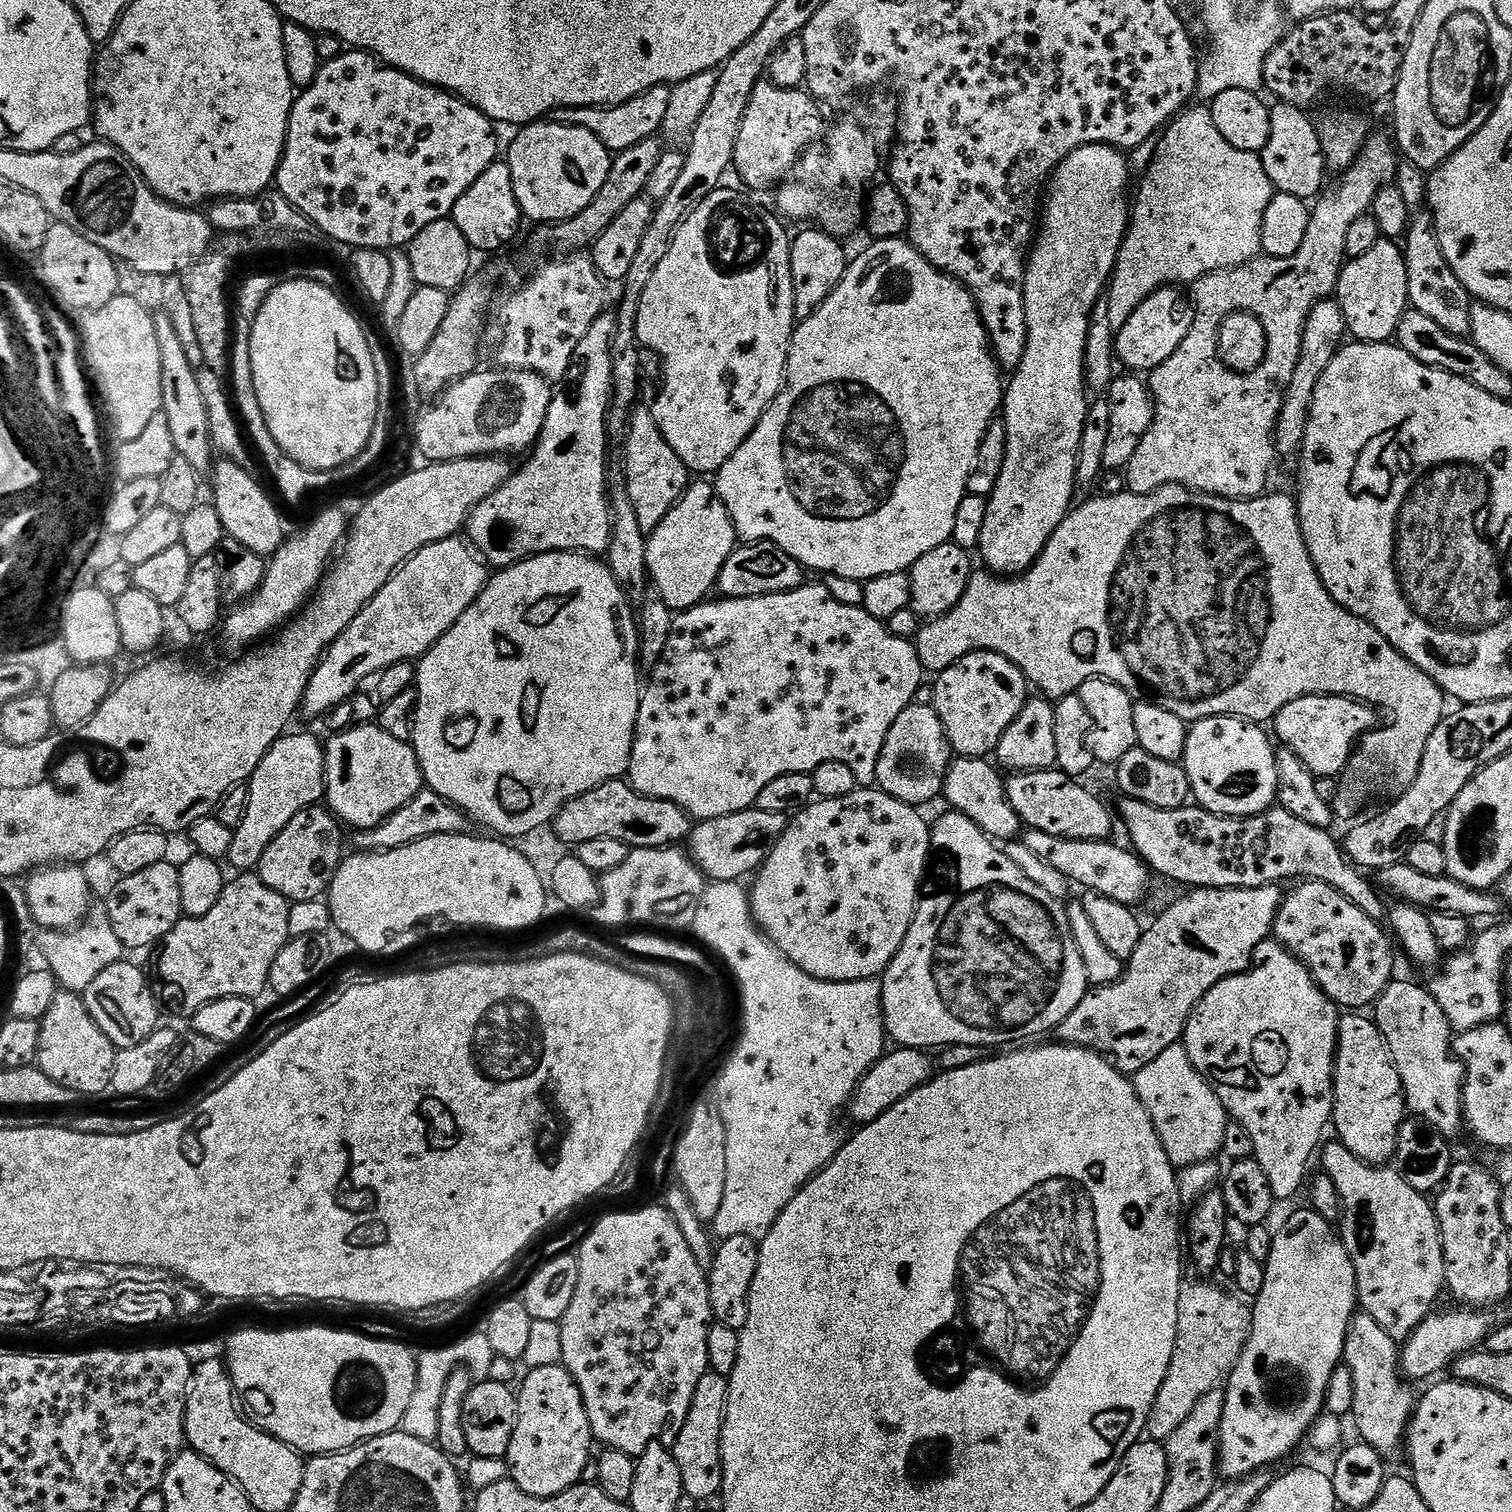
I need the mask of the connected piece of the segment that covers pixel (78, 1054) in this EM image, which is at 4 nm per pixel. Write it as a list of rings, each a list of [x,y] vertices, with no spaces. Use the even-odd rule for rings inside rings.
[[[57,991],[50,1010],[40,1021],[40,1054],[38,1067],[54,1082],[74,1090],[81,1097],[100,1096],[111,1089],[114,1078],[114,1058],[118,1049],[98,1030],[90,1018],[83,995]]]

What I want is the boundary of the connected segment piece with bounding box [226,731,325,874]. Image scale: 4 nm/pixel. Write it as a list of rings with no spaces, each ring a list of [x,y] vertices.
[[[296,732],[285,734],[270,746],[266,758],[258,762],[258,770],[254,770],[251,780],[246,787],[248,790],[248,809],[244,811],[242,822],[232,833],[230,850],[228,851],[227,863],[232,863],[237,873],[248,874],[259,869],[262,854],[266,854],[266,846],[286,830],[290,818],[302,810],[319,805],[325,799],[324,795],[324,744],[316,736],[308,732]]]

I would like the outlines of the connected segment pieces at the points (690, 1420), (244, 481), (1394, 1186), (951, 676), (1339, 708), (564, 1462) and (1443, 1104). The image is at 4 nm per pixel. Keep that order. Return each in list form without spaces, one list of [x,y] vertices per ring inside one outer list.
[[[710,1370],[702,1374],[694,1389],[694,1402],[690,1402],[690,1414],[682,1422],[676,1439],[670,1445],[674,1462],[678,1462],[678,1474],[682,1474],[684,1494],[699,1502],[712,1500],[724,1491],[724,1463],[720,1453],[724,1415],[728,1409],[728,1377]]]
[[[226,459],[211,469],[212,496],[211,503],[218,510],[218,518],[222,518],[225,533],[231,539],[242,542],[246,550],[265,558],[271,558],[278,549],[284,545],[284,520],[280,517],[278,509],[272,505],[270,497],[264,493],[264,488],[251,476],[248,468],[242,468]]]
[[[1327,1144],[1323,1145],[1318,1160],[1324,1163],[1321,1164],[1323,1172],[1334,1178],[1334,1186],[1338,1186],[1342,1209],[1338,1235],[1344,1241],[1346,1254],[1350,1254],[1350,1262],[1354,1262],[1359,1307],[1370,1318],[1374,1318],[1374,1322],[1378,1322],[1378,1326],[1382,1326],[1390,1338],[1403,1342],[1425,1318],[1433,1315],[1437,1307],[1436,1299],[1440,1291],[1443,1293],[1446,1288],[1444,1251],[1433,1201],[1425,1193],[1414,1190],[1414,1186],[1410,1186],[1410,1182],[1406,1182],[1395,1167],[1367,1164],[1350,1154],[1344,1144]]]
[[[979,650],[966,654],[954,666],[935,677],[936,685],[932,688],[930,703],[935,708],[938,718],[942,722],[945,734],[948,735],[948,746],[960,758],[988,758],[995,753],[1002,734],[1018,718],[1022,706],[1030,699],[1030,685],[1028,679],[998,652],[981,652]]]
[[[1303,696],[1294,698],[1278,710],[1274,727],[1275,739],[1283,747],[1291,750],[1303,762],[1311,775],[1319,778],[1322,776],[1339,777],[1352,753],[1358,747],[1358,741],[1366,733],[1377,727],[1378,715],[1375,707],[1363,702],[1357,702],[1351,696]]]
[[[555,1364],[527,1374],[518,1388],[518,1418],[506,1457],[508,1474],[523,1492],[545,1500],[581,1483],[583,1470],[594,1456],[594,1437],[580,1388],[570,1373]]]
[[[1393,979],[1374,1005],[1374,1019],[1402,1078],[1407,1111],[1434,1126],[1445,1138],[1458,1135],[1460,1128],[1462,1132],[1465,1127],[1464,1065],[1453,1053],[1452,1027],[1432,993],[1423,983]]]

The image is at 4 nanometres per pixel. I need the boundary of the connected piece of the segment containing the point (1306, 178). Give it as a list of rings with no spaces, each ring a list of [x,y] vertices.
[[[1276,102],[1271,109],[1270,142],[1266,142],[1262,153],[1266,174],[1276,192],[1285,192],[1305,202],[1311,201],[1321,195],[1326,177],[1322,142],[1316,133],[1316,124],[1305,109],[1293,104]]]

